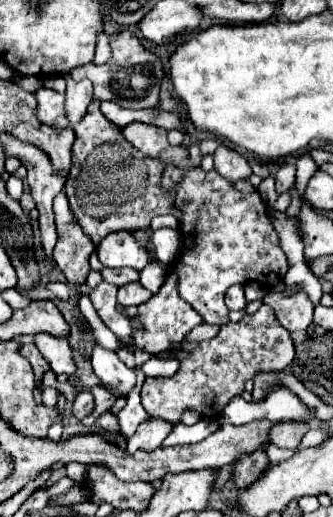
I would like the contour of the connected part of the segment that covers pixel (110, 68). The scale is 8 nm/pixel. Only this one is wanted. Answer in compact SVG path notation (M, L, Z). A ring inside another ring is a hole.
M122 31L116 39L110 41L110 45L112 45L112 57L104 65L88 63L88 65L70 69L68 75L74 81L88 77L94 83L94 97L98 97L98 101L112 101L112 103L118 103L124 109L156 107L160 83L164 79L160 59L154 53L146 51L142 47L142 43L130 31Z

